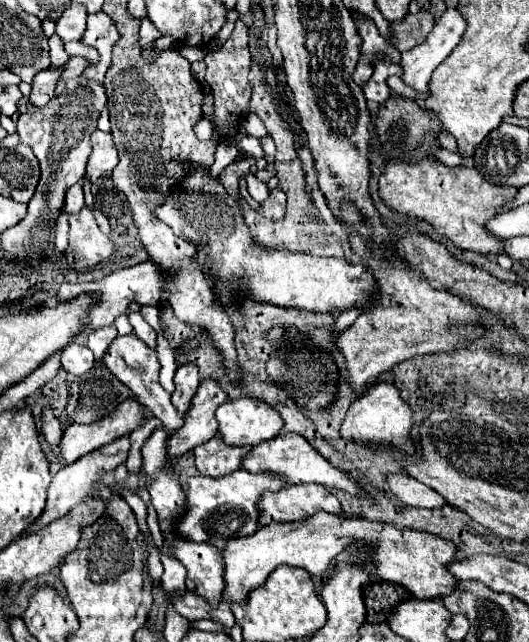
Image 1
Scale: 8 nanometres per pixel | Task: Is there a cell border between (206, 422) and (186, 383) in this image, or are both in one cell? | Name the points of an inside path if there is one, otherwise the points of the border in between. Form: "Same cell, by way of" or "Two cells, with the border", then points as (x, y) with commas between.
Two cells, with the border (183, 416), (186, 413), (190, 412), (192, 401), (194, 400), (196, 393), (198, 392), (198, 387), (200, 386), (201, 380)

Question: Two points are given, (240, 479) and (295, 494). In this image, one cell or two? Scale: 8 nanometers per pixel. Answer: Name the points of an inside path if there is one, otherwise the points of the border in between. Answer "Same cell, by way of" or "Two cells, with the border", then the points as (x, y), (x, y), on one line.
Two cells, with the border (261, 526), (260, 500), (262, 498), (262, 495), (267, 490), (280, 490), (287, 484)

